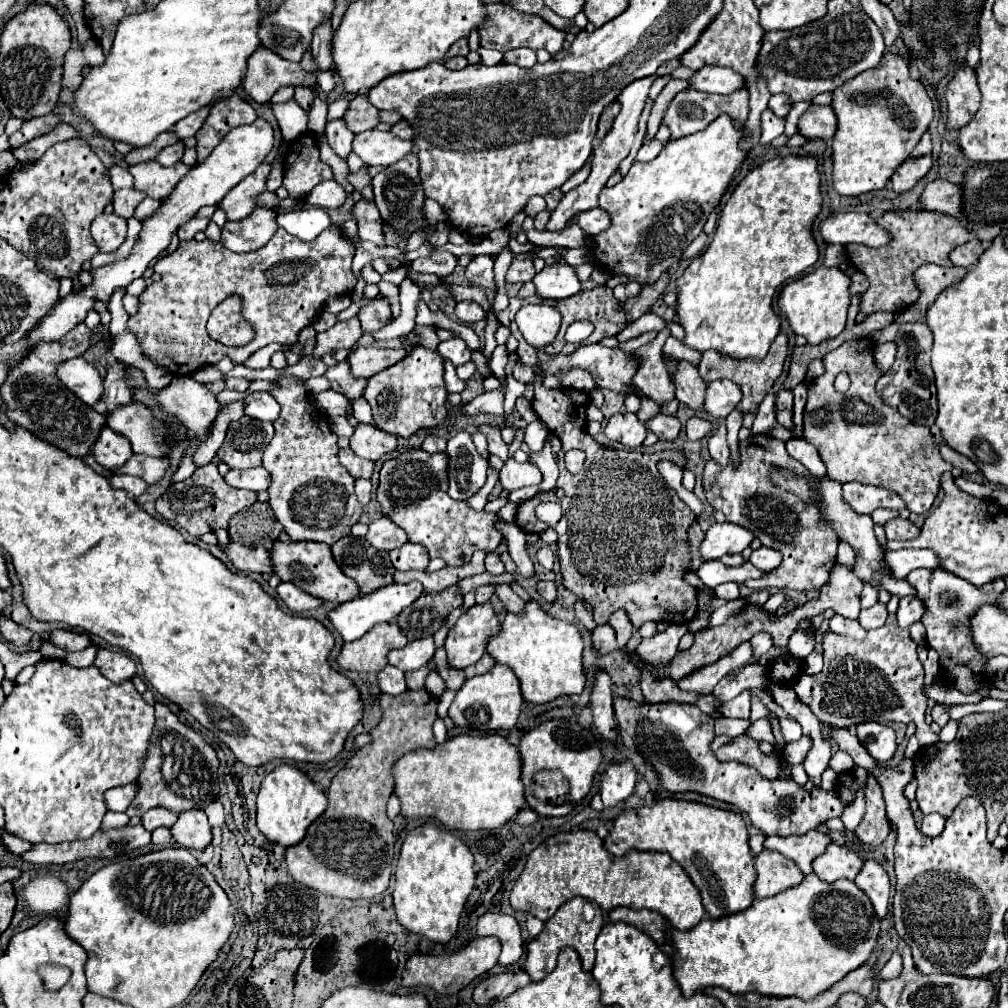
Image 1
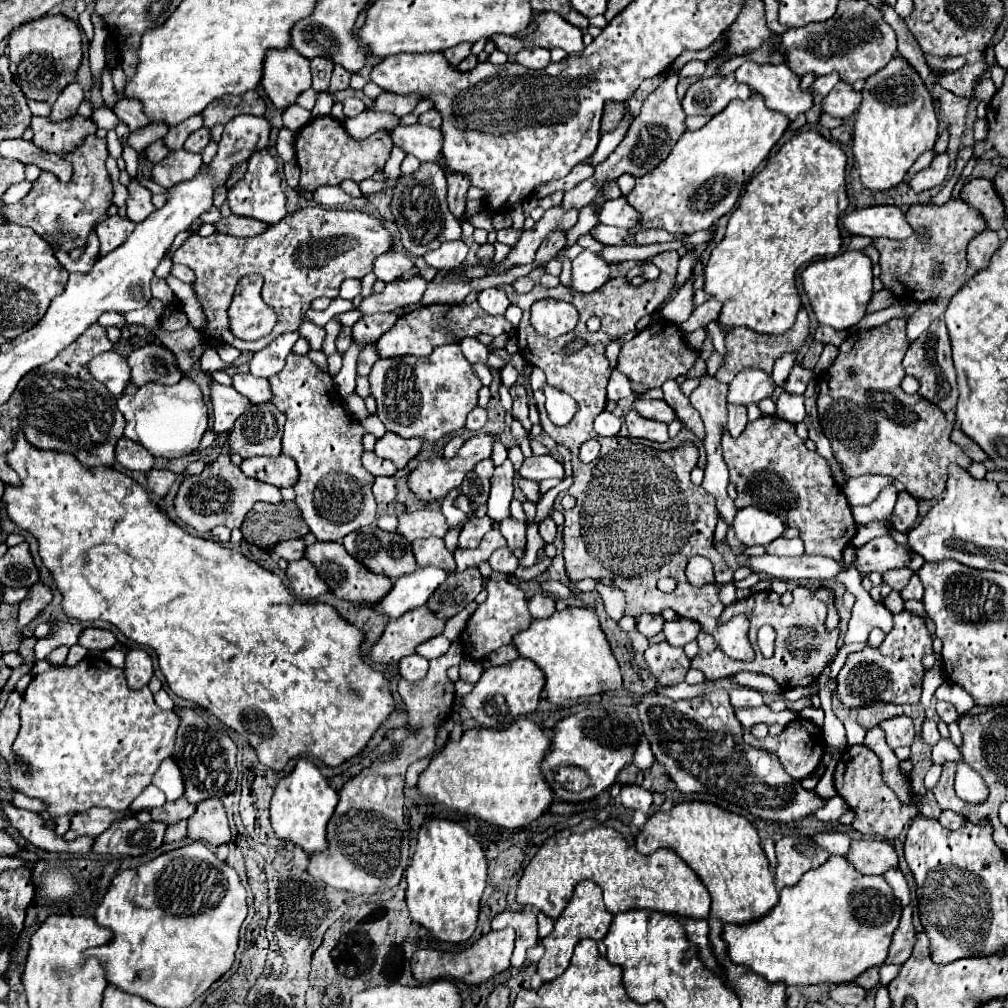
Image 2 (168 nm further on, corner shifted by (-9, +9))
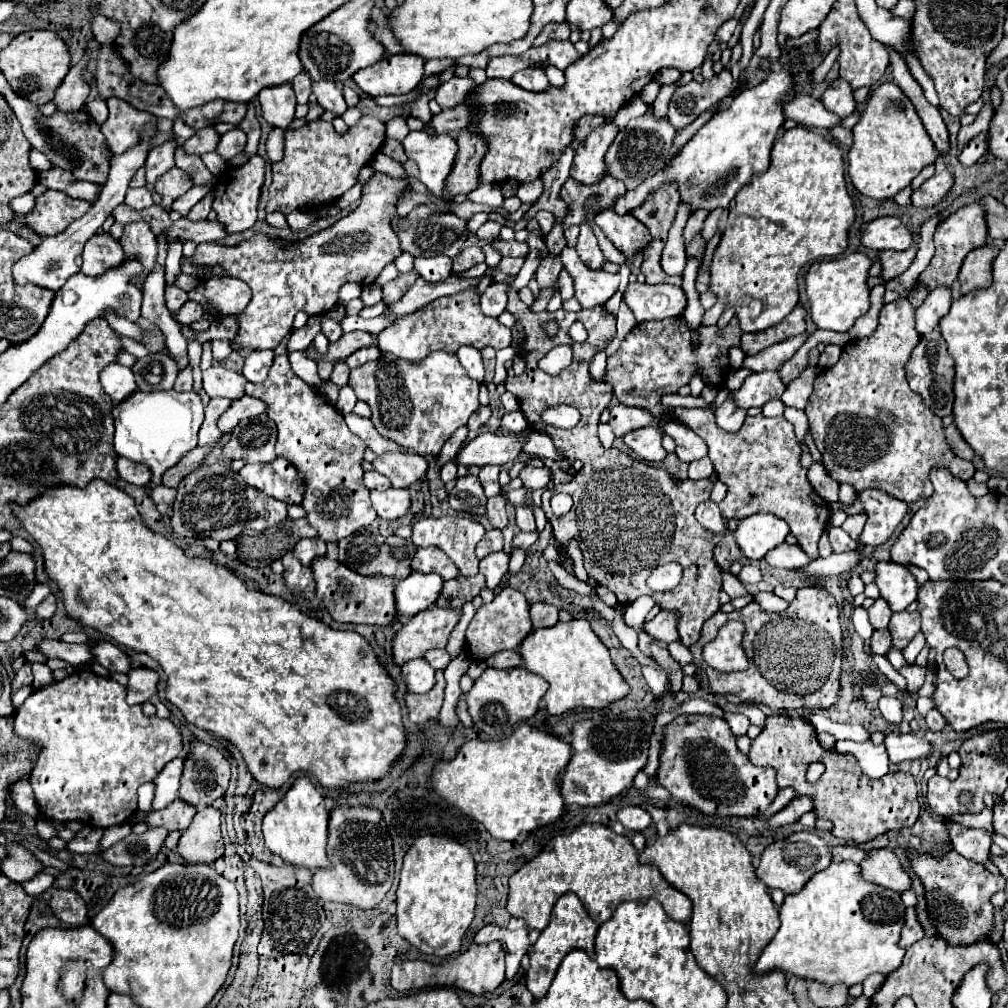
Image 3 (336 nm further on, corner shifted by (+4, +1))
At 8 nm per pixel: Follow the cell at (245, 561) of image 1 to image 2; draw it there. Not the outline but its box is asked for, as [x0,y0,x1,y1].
[272,539,306,561]

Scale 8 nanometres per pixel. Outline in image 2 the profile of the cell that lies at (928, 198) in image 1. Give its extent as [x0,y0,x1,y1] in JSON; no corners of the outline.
[960,179,1006,231]

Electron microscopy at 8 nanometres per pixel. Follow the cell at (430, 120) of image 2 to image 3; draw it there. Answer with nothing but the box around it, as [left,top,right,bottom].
[427,103,469,137]

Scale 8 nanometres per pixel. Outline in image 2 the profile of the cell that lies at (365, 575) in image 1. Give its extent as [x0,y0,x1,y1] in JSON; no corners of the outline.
[344,525,418,581]

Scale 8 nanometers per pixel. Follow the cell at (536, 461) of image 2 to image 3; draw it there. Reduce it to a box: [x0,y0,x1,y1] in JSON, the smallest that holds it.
[519,467,549,489]

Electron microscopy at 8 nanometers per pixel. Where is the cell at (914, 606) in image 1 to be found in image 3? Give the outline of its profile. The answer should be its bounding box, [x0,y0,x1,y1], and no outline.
[877,563,917,611]

